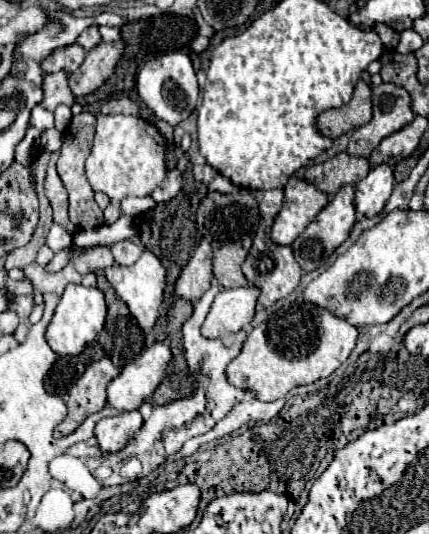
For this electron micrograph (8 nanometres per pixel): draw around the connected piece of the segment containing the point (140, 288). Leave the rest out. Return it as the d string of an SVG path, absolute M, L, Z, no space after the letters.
M143 251L141 259L129 267L113 265L105 269L107 281L113 285L117 295L127 303L131 315L137 319L141 329L151 331L155 327L155 321L159 317L159 307L163 301L163 289L165 289L165 267L161 265L159 257L155 257L151 251Z

